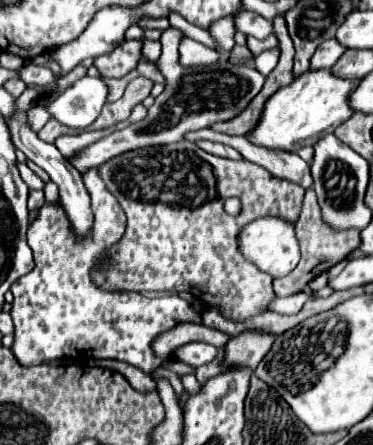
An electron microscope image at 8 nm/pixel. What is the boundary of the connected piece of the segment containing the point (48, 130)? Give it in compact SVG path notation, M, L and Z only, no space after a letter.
M51 118L51 122L47 122L41 130L39 130L39 138L43 140L43 142L55 142L55 138L59 138L59 136L63 136L63 134L77 134L79 130L75 130L75 128L69 128L69 126L63 126L61 122L55 122L55 118Z

